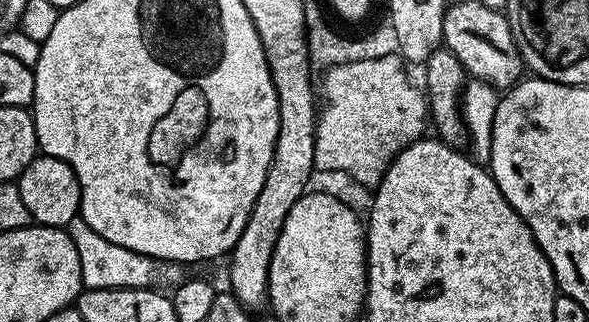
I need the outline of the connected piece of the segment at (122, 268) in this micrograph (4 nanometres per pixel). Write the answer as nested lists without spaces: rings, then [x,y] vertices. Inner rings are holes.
[[[77,216],[69,226],[67,232],[71,243],[75,243],[75,251],[79,251],[79,263],[81,264],[81,284],[85,289],[157,289],[165,287],[176,287],[186,280],[182,266],[176,261],[160,261],[157,257],[148,257],[139,251],[127,251],[127,247],[119,247],[119,243],[111,243],[111,239],[103,239],[99,231],[91,231],[81,216]]]

